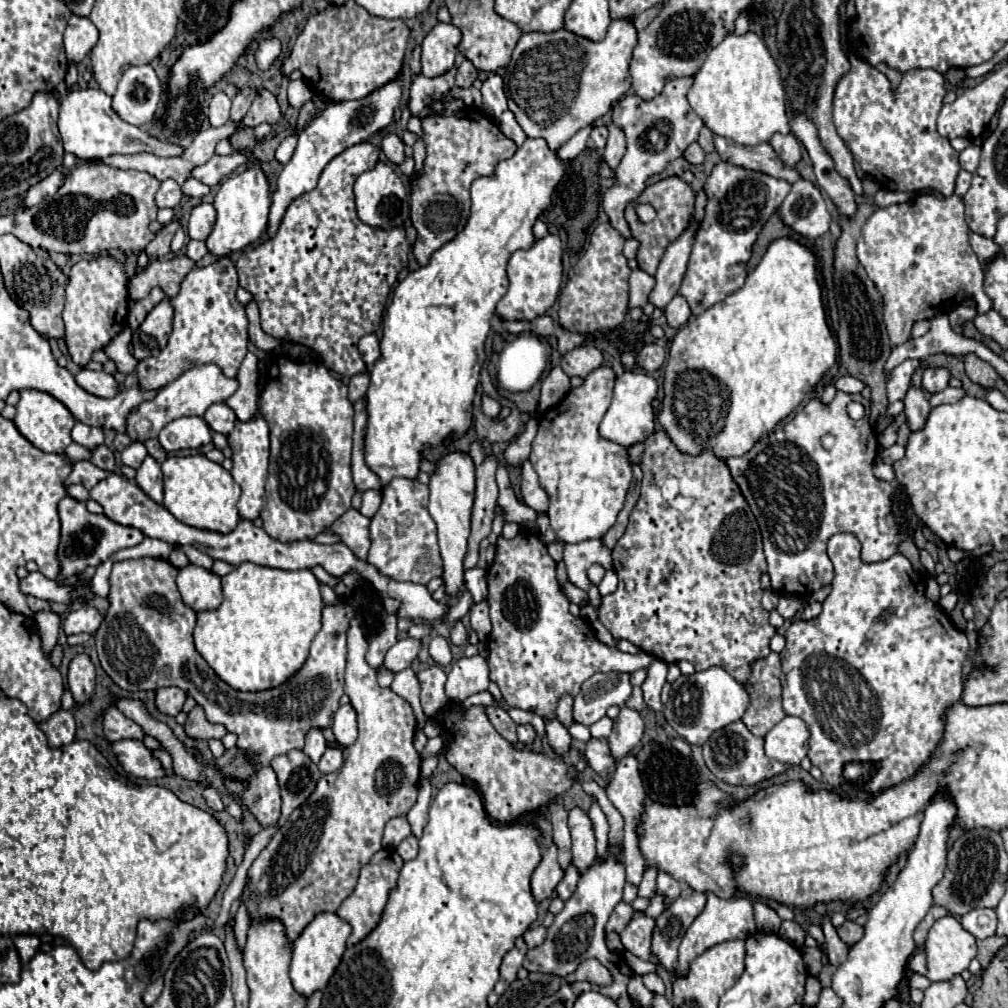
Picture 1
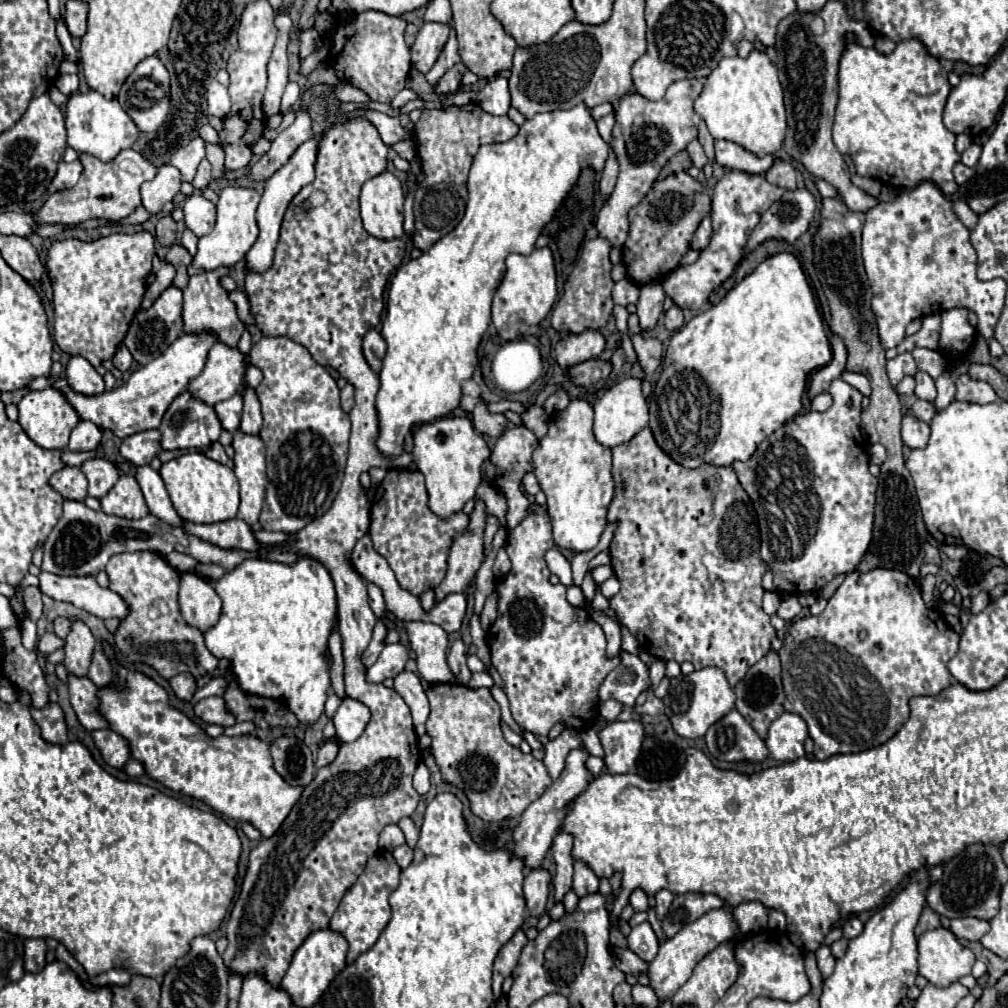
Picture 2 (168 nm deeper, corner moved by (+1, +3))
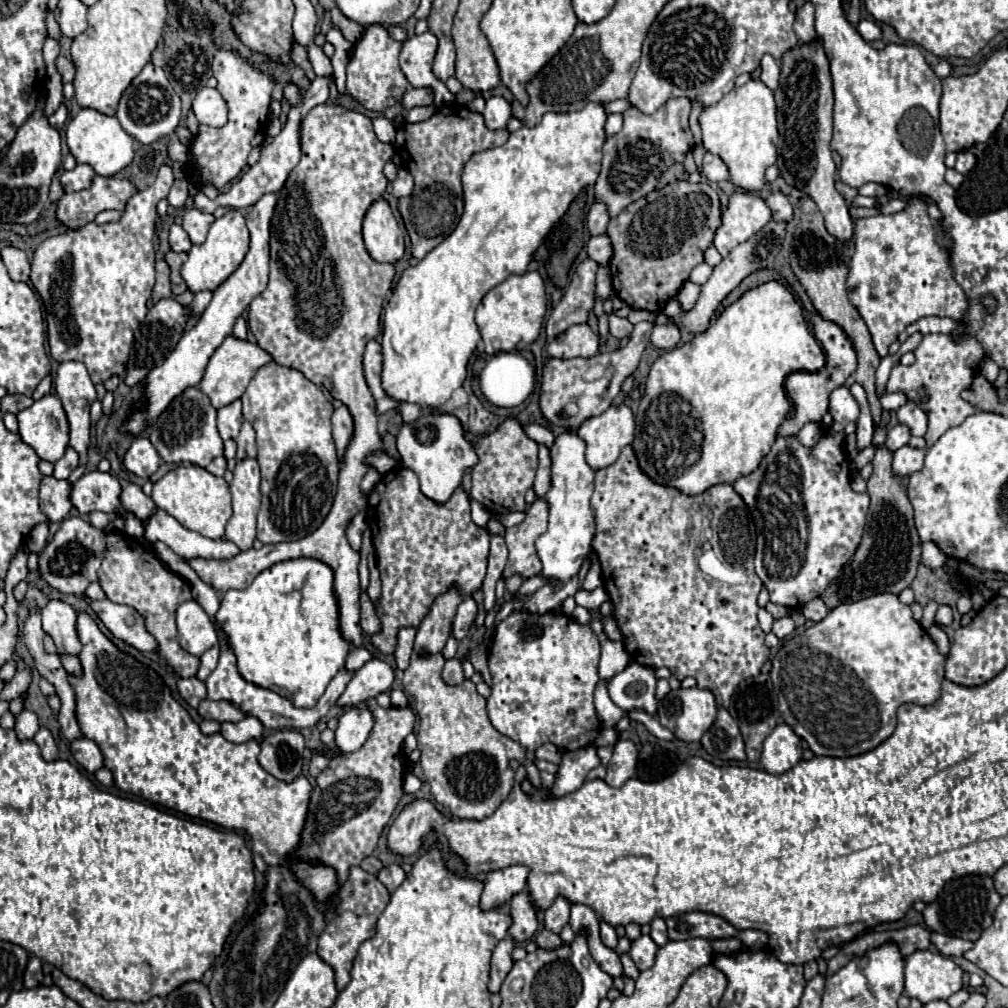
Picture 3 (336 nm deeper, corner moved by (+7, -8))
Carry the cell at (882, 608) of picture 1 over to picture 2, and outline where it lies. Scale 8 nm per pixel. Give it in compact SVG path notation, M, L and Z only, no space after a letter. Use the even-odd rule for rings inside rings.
M870 570L868 574L850 572L844 578L844 582L838 586L838 590L834 592L834 596L828 600L828 606L820 616L806 616L806 618L794 622L790 626L788 634L784 636L784 646L778 652L780 660L782 660L782 684L784 684L784 692L786 692L784 710L794 712L806 720L810 738L814 740L814 756L818 760L826 760L834 754L848 754L848 752L862 752L862 750L876 748L876 746L884 744L886 740L890 740L902 728L902 724L906 722L906 718L910 714L908 700L912 696L936 696L944 688L956 684L956 680L952 678L952 674L948 670L948 660L956 654L958 640L960 640L958 634L948 630L948 624L944 622L944 618L940 618L940 614L936 614L934 610L926 608L922 596L920 596L918 582L908 578L908 574L904 574L900 570Z

